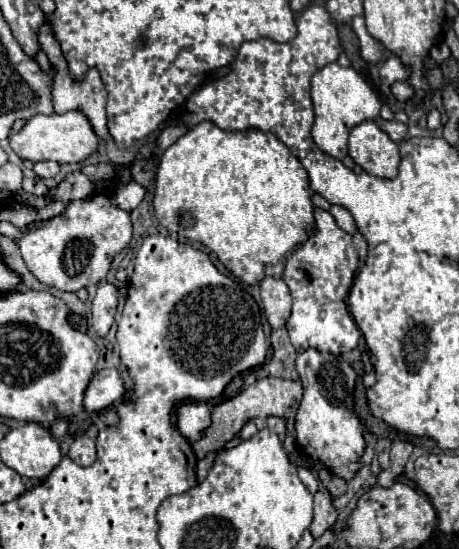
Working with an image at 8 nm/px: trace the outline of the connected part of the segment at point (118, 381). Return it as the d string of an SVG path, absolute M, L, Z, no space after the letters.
M105 368L95 372L93 380L87 386L85 392L85 410L87 412L99 412L113 402L121 400L125 394L125 382L121 378L121 372L117 368Z

